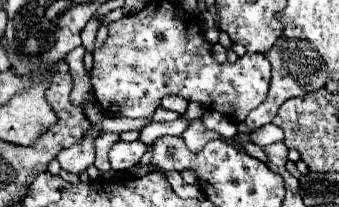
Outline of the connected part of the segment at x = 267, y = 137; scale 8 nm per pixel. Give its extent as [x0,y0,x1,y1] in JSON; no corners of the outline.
[250,124,284,144]

